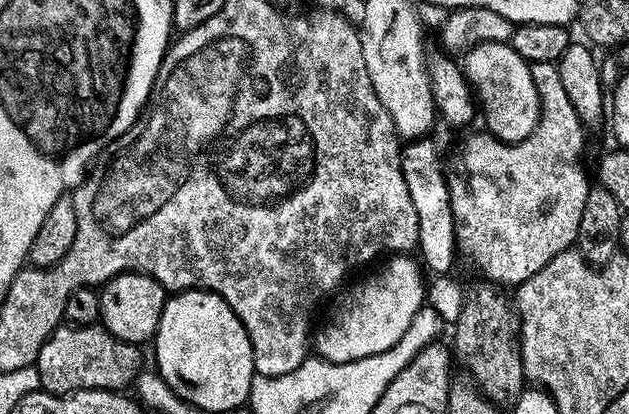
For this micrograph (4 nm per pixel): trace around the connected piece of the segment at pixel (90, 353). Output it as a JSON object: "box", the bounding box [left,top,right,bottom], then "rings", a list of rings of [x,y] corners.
{"box":[35,323,143,397],"rings":[[[62,323],[43,343],[35,367],[39,371],[41,389],[60,397],[84,389],[125,391],[143,372],[141,352],[138,346],[115,339],[100,324]]]}

